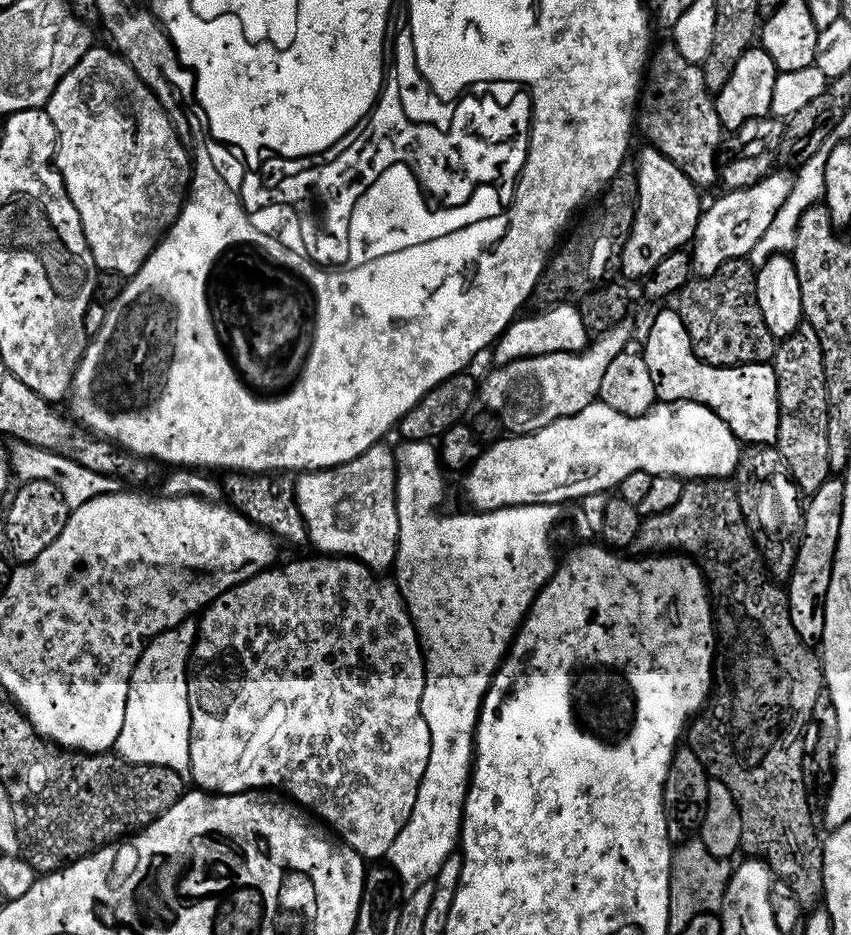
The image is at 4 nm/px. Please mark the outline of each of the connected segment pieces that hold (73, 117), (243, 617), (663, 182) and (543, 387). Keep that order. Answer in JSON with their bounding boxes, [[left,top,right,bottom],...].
[[46,46,194,278],[190,558,432,862],[618,147,702,282],[482,322,632,436]]

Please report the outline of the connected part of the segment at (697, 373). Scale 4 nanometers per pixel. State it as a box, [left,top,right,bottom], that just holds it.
[646,311,780,446]

